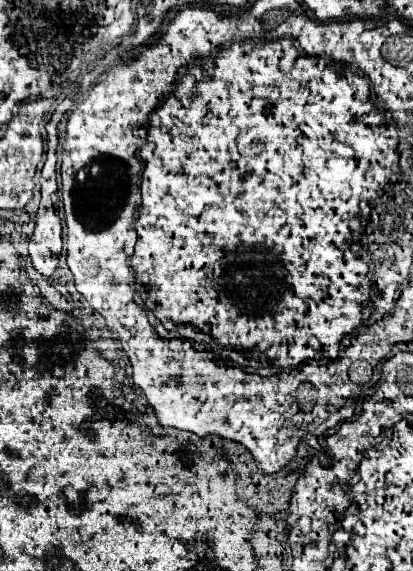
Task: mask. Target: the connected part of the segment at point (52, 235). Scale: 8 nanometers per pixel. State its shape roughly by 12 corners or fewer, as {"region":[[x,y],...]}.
{"region":[[42,198],[30,260],[52,276],[62,252],[54,200]]}

